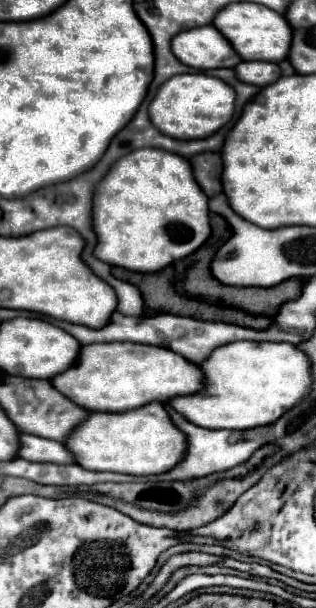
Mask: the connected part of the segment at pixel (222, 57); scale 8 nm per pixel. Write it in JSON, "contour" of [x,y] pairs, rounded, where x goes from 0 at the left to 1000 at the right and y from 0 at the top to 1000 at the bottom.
{"contour":[[[627,44],[614,51],[582,51],[582,58],[551,61],[551,90],[614,113],[690,113],[747,110],[766,94],[741,84],[728,67],[677,44]]]}

